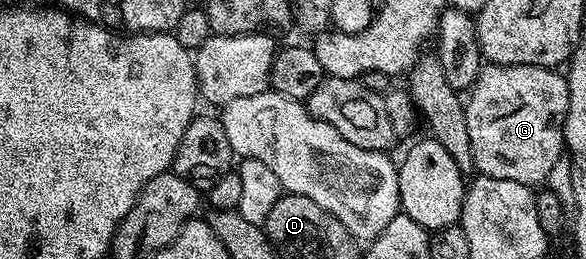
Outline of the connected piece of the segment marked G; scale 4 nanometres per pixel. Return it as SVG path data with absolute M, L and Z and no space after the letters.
M493 64L483 65L482 71L478 74L478 79L468 91L464 107L466 109L468 135L471 141L471 152L474 157L474 170L481 177L495 178L496 180L516 180L516 184L537 187L537 182L542 182L554 170L554 165L558 162L558 157L563 157L564 143L564 124L566 123L566 113L568 112L568 84L565 77L557 69L549 66L495 66Z

